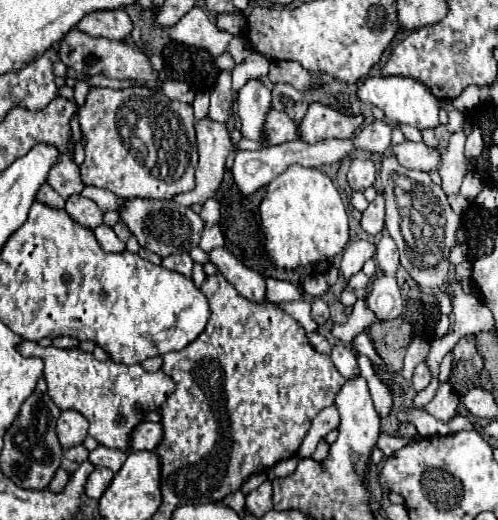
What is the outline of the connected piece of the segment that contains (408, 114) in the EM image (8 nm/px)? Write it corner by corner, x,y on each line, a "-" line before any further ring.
368,77
368,79
364,79
364,83
358,83
356,97
364,103
370,103
372,107
380,107
386,113
386,119
390,119
394,123
412,125
420,131
438,127
440,103
428,91
428,87
416,79
410,79
410,77

